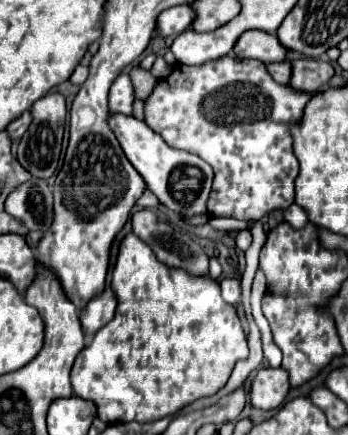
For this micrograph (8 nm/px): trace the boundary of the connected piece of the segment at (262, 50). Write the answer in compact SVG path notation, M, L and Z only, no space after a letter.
M245 31L235 43L235 53L239 59L249 57L261 63L273 63L273 61L279 63L279 61L287 61L289 49L283 47L275 35L263 31Z

